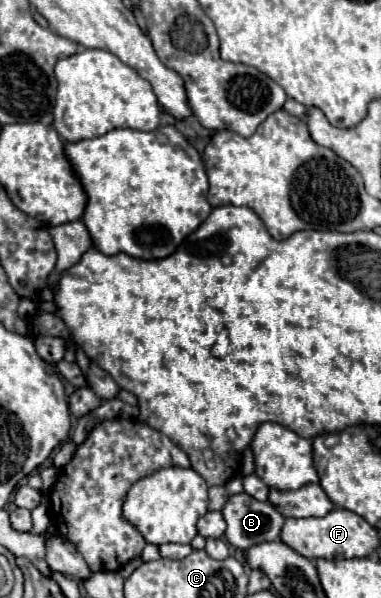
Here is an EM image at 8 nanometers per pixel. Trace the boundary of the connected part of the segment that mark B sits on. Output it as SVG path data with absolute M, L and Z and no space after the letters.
M247 493L231 495L221 513L227 521L227 541L241 551L255 543L277 541L285 523L271 503L257 501Z

